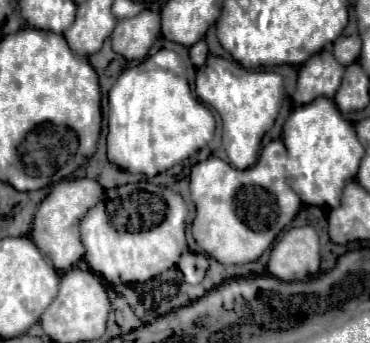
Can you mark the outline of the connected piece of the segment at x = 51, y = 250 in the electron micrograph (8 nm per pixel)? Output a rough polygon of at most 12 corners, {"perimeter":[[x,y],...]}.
{"perimeter":[[56,183],[30,237],[56,269],[84,255],[78,225],[104,189]]}

